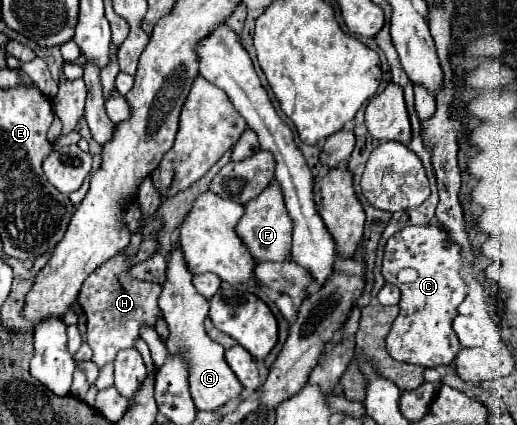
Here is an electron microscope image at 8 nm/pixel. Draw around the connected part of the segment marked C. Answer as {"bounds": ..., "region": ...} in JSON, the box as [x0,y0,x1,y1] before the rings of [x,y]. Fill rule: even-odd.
{"bounds":[381,224,467,368],"region":[[[437,224],[407,226],[387,242],[381,274],[401,290],[399,316],[387,336],[387,350],[395,360],[419,364],[423,368],[447,366],[453,362],[461,346],[451,324],[457,316],[457,306],[467,294],[459,270],[461,248],[453,244]]]}

